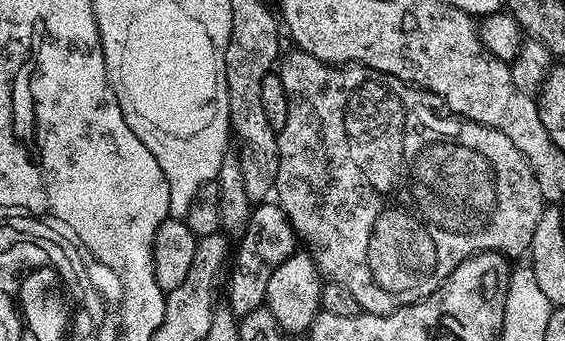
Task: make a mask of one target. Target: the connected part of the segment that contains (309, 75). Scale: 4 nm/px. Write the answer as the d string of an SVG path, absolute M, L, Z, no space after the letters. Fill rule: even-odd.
M301 51L293 52L288 54L287 57L285 54L280 61L280 76L284 83L284 91L288 95L288 117L348 117L346 135L354 137L354 143L350 145L350 149L348 149L350 137L346 137L346 141L342 141L344 143L342 149L340 149L340 145L334 145L338 141L338 137L342 137L342 133L344 133L342 121L332 121L330 123L332 127L336 127L336 129L330 129L330 133L336 137L336 139L330 137L332 145L330 145L330 139L324 137L320 145L316 141L312 141L312 145L308 149L308 145L304 145L304 139L306 139L304 135L306 133L302 133L300 127L298 127L298 131L292 131L292 125L288 127L288 133L284 132L284 137L278 137L278 157L284 157L284 165L286 165L284 169L288 169L288 165L292 165L292 171L298 171L298 167L294 169L294 165L300 165L300 173L304 173L306 179L310 179L310 183L314 185L314 187L306 187L306 189L310 193L316 191L316 195L318 195L318 197L312 197L312 195L306 197L306 195L302 195L300 201L285 201L281 205L282 210L288 215L290 226L294 228L297 240L301 244L302 241L306 244L303 245L305 252L310 254L310 258L316 263L319 274L327 282L335 281L336 284L343 285L362 304L359 306L368 313L379 312L379 289L386 296L385 308L393 311L395 309L402 309L406 305L411 305L417 301L424 301L428 295L432 295L443 285L448 279L448 275L452 275L452 271L456 271L456 267L460 267L460 263L464 263L464 259L473 257L476 253L501 251L507 258L515 259L514 257L520 256L521 253L523 256L529 250L532 243L532 235L536 235L536 223L540 223L540 215L544 208L544 198L542 196L543 185L534 178L534 170L527 163L526 156L514 146L512 139L508 139L508 135L504 135L487 125L469 121L466 117L459 117L457 113L443 111L433 93L420 89L411 82L401 81L398 77L381 73L375 69L368 69L365 65L356 65L353 63L334 65L327 61L316 59L312 55ZM288 153L312 153L308 157L310 159L316 157L316 165L308 163L306 169L302 169L302 163L304 163L302 159L304 157L298 155L300 163L294 163L294 155L290 157ZM334 171L338 171L338 177L346 179L346 181L326 181L326 179L330 179L334 175Z

